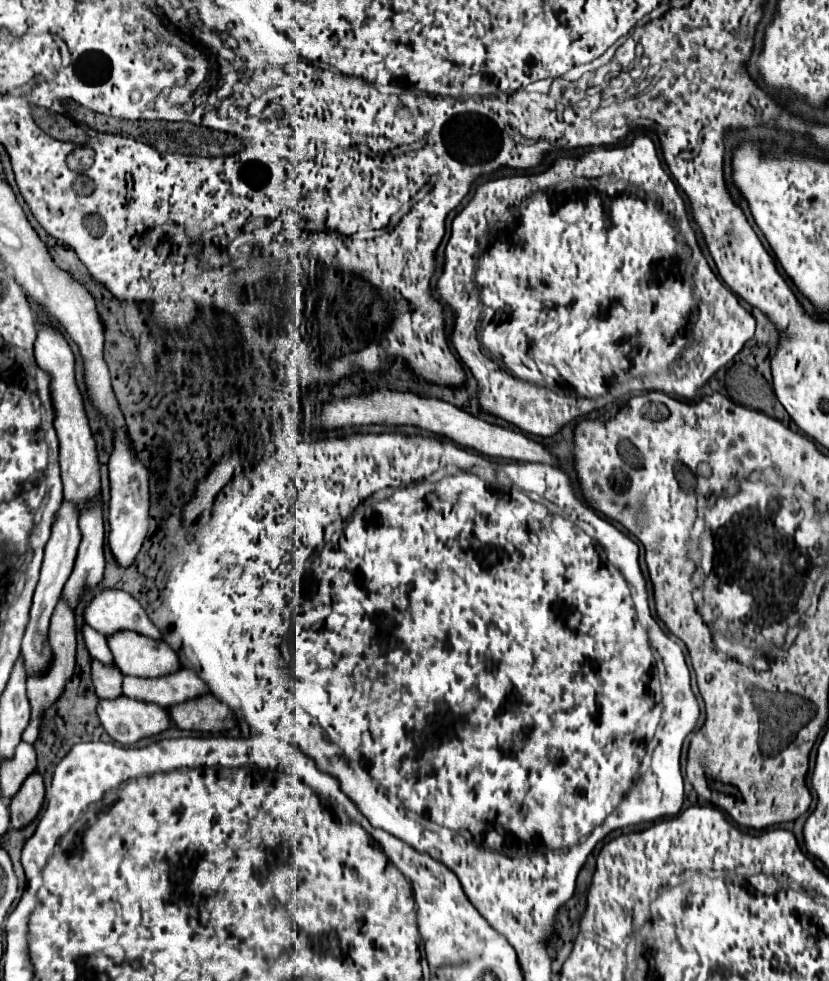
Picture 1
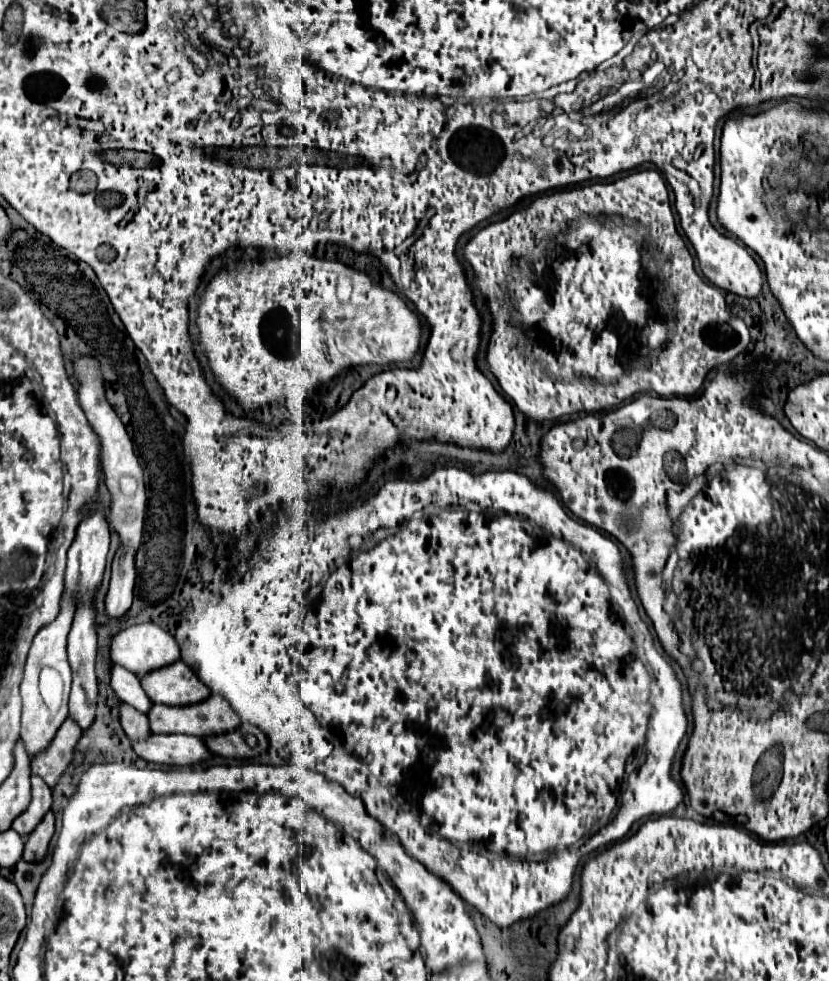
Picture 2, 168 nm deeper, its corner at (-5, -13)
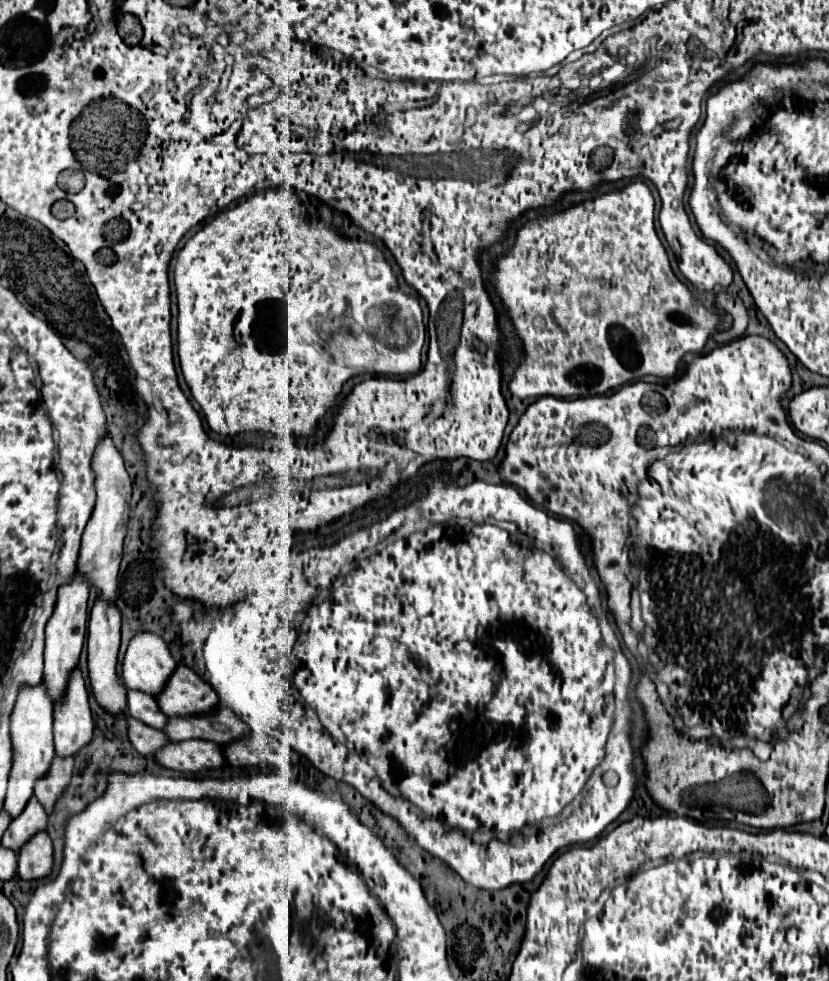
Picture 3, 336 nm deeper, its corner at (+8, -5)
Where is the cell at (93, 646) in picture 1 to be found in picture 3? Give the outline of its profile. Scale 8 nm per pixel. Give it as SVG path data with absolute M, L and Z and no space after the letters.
M126 689L126 707L128 707L128 715L132 715L134 719L138 719L154 729L160 729L160 725L164 725L166 715L158 711L154 697L150 697L144 691Z

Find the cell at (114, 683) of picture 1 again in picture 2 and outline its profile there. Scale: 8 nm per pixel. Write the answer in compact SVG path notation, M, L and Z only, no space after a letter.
M121 703L121 707L123 707L121 709L121 725L123 725L123 731L127 733L129 739L135 741L135 739L141 739L141 737L145 737L145 735L151 733L147 715L139 713L137 709L133 709L127 703Z

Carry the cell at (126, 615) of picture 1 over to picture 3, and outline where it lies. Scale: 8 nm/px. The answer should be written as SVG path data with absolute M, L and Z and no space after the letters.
M138 631L122 659L122 681L130 689L156 695L174 669L176 661L166 641L152 631Z

